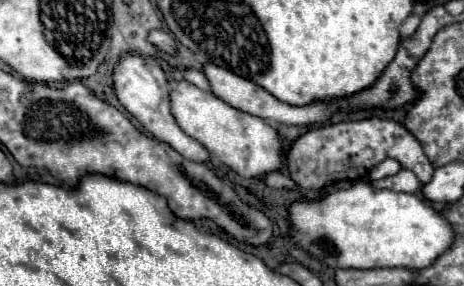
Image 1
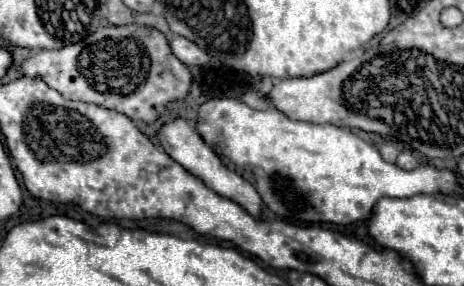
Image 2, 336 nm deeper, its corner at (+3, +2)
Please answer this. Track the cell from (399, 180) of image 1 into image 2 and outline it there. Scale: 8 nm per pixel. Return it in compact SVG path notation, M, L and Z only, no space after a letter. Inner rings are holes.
M404 150L404 152L398 156L396 164L398 164L400 168L404 168L404 170L412 170L412 168L416 168L416 166L420 164L420 160L418 160L418 158L416 158L412 152Z

